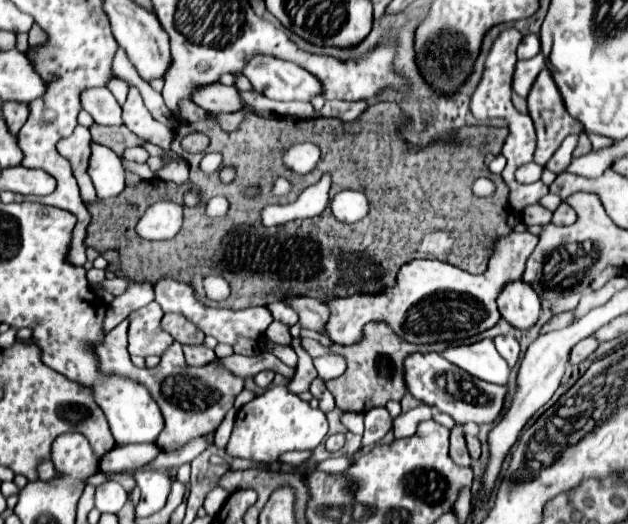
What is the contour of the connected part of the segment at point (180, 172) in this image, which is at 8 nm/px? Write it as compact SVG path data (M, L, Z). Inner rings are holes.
M170 159L170 165L164 169L164 171L160 171L158 173L158 177L160 179L172 179L172 181L176 181L178 185L184 185L184 183L188 183L188 167L184 167L182 163L176 163L176 161L172 161Z

